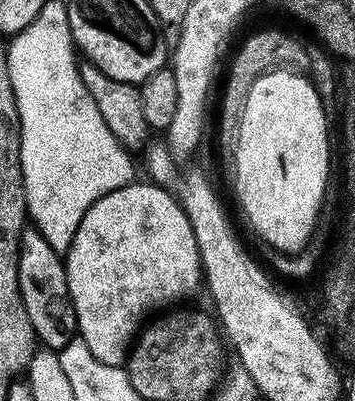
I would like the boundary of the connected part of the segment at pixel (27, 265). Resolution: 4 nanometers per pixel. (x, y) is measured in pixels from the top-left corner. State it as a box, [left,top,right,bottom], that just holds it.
[19,228,77,350]

